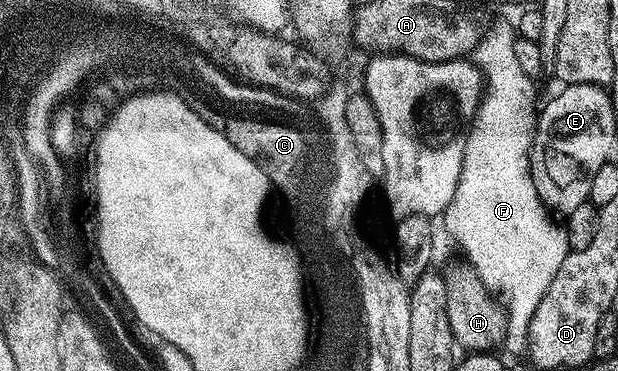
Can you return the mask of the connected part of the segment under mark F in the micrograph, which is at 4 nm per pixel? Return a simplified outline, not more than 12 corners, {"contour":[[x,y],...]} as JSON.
{"contour":[[498,21],[440,221],[522,353],[571,252],[530,174],[535,82]]}

